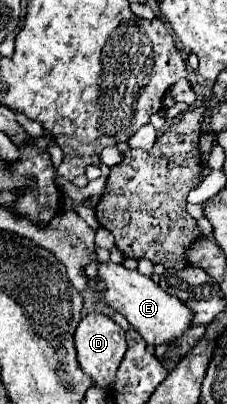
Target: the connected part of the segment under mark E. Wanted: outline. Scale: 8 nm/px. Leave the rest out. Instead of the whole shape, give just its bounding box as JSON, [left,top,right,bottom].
[97,263,195,345]

